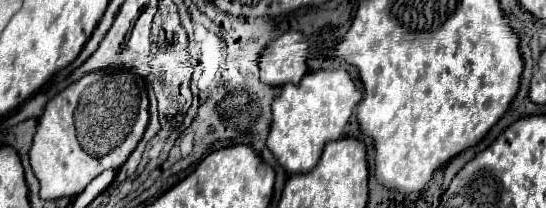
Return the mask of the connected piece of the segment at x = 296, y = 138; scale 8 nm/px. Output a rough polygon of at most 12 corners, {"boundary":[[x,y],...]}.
{"boundary":[[345,69],[307,73],[273,101],[269,151],[311,171],[361,93]]}

